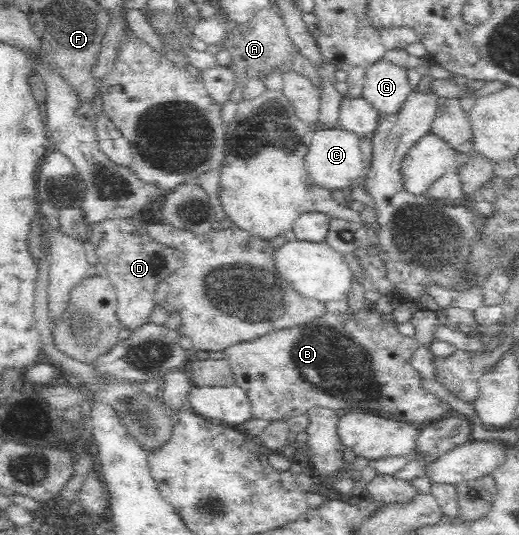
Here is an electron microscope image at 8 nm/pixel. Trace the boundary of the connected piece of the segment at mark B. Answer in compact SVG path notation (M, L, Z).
M364 297L362 306L360 306L360 309L356 310L356 312L351 312L349 310L339 314L326 312L324 314L320 314L318 318L315 318L312 321L304 322L303 325L285 329L280 328L265 334L263 337L260 337L259 340L250 341L227 348L223 352L223 359L228 361L228 365L230 365L234 382L247 392L251 402L252 416L268 421L282 420L282 418L288 419L292 416L298 416L299 414L307 414L310 409L322 407L333 410L337 413L353 411L360 411L363 413L370 412L372 415L385 419L425 425L427 422L440 419L442 416L451 413L450 404L448 404L448 402L445 402L442 398L438 398L436 394L432 394L432 392L428 392L428 390L425 390L422 387L422 377L414 369L414 367L410 365L412 364L412 354L420 348L421 344L419 343L419 340L415 336L410 337L404 334L399 329L398 322L396 322L394 318L386 320L386 318L384 318L384 314L376 310L374 303L375 302L370 298Z

